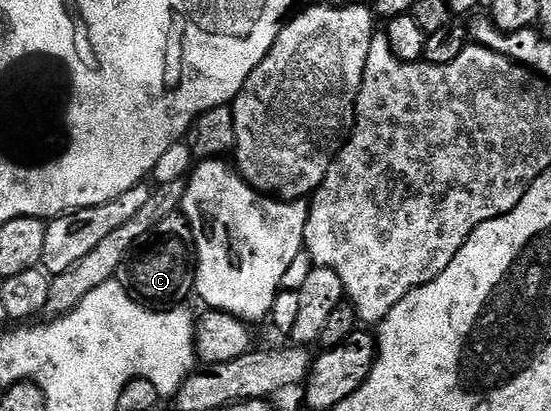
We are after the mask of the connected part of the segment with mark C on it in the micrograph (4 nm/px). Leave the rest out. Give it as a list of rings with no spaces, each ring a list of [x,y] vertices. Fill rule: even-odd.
[[[177,213],[166,217],[141,242],[137,243],[122,261],[118,272],[121,285],[136,303],[154,311],[179,308],[196,289],[196,238],[192,225]]]

